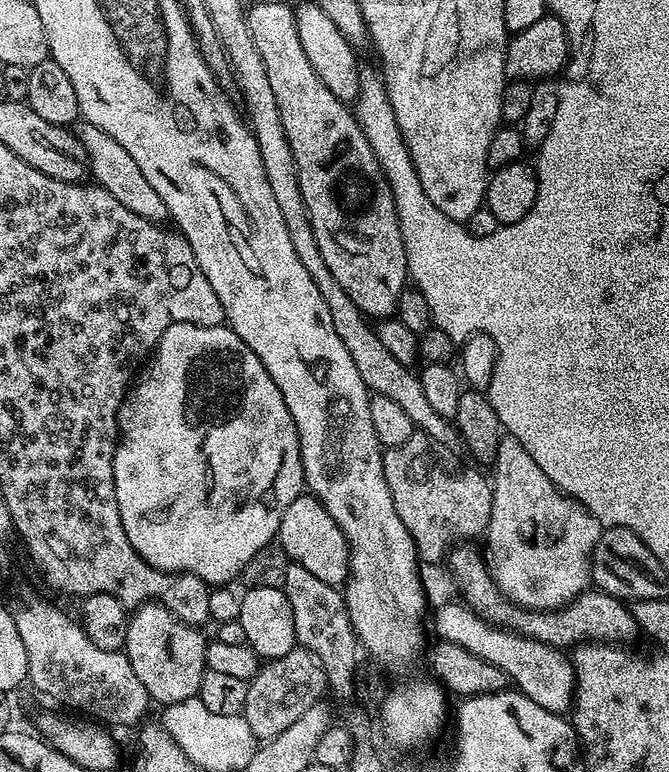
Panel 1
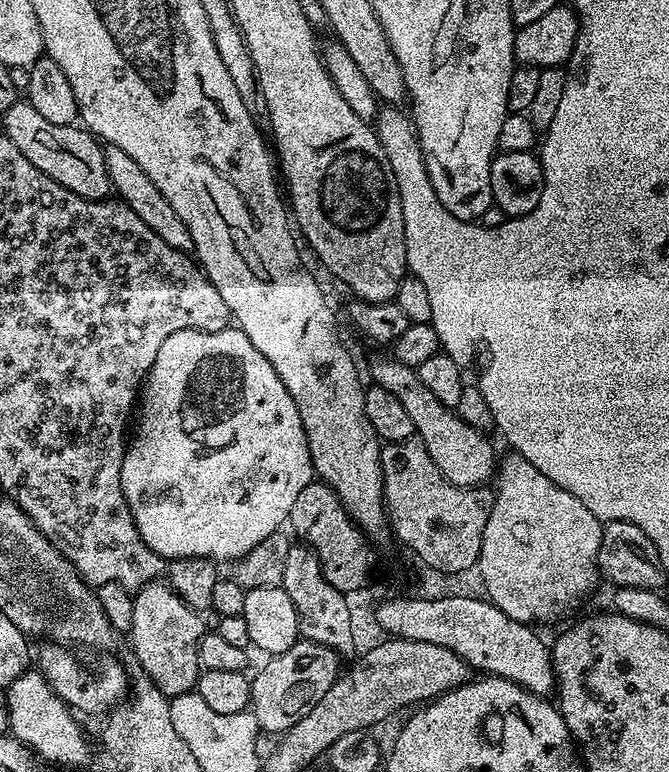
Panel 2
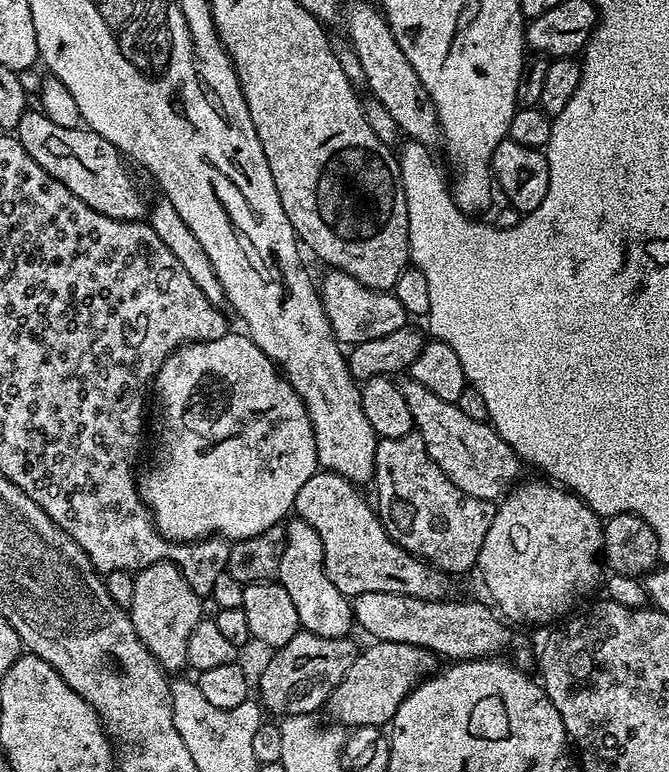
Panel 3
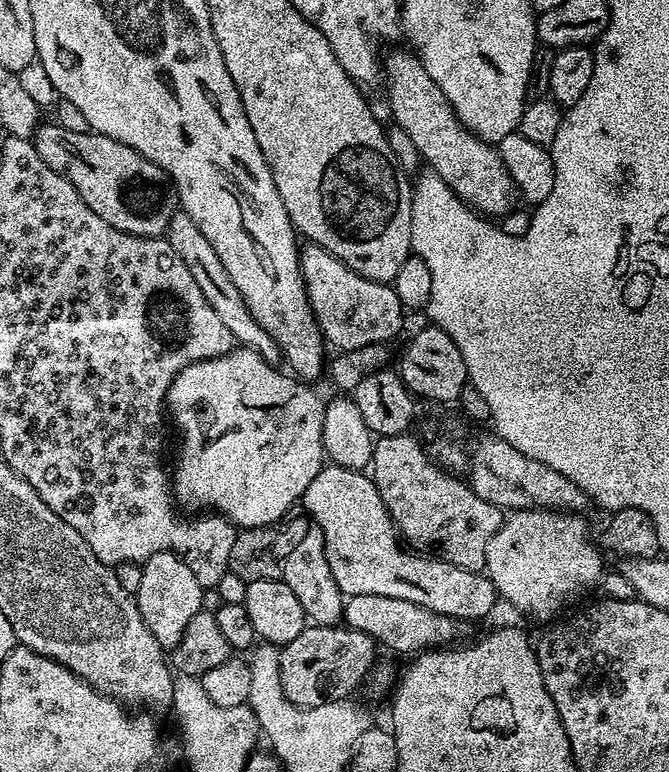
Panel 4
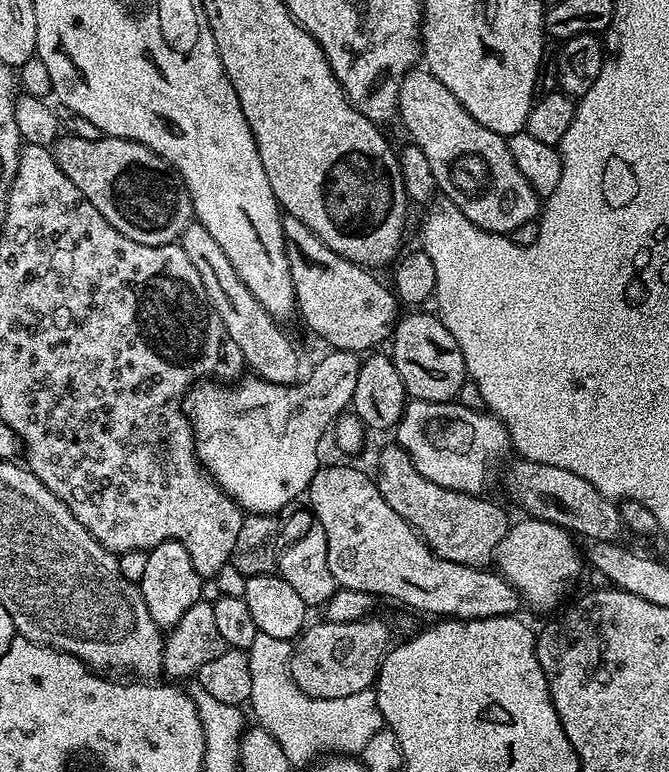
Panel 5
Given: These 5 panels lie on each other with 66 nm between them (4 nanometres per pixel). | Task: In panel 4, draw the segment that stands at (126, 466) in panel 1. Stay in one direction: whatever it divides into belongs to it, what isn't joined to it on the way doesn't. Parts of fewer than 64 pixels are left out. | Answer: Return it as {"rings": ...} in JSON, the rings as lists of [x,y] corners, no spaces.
{"rings":[[[243,346],[233,347],[231,352],[218,358],[199,360],[186,367],[175,376],[168,391],[166,401],[167,411],[170,413],[170,420],[176,423],[180,431],[180,440],[184,443],[184,449],[176,460],[176,472],[174,468],[174,496],[181,505],[188,508],[200,508],[196,510],[211,510],[213,513],[224,516],[231,520],[237,529],[257,528],[263,524],[275,525],[292,507],[297,507],[298,501],[303,497],[306,486],[314,482],[314,474],[318,474],[321,468],[325,467],[326,457],[324,444],[322,443],[322,422],[324,421],[325,397],[320,397],[315,392],[311,383],[305,382],[295,375],[283,376],[276,364],[267,364],[257,352]]]}

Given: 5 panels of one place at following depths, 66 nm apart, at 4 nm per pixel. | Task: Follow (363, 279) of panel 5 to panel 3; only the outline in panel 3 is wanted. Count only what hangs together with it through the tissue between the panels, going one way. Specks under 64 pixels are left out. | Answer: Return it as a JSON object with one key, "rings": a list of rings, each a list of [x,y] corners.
{"rings":[[[335,270],[325,271],[324,281],[319,281],[320,301],[326,310],[326,318],[332,327],[332,333],[344,346],[359,346],[367,340],[388,340],[394,330],[402,330],[409,323],[408,311],[398,302],[391,292],[379,292],[362,286],[350,274]]]}

